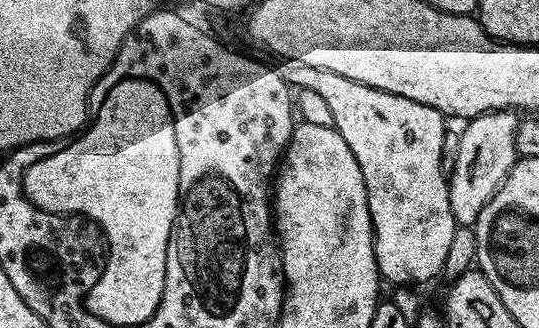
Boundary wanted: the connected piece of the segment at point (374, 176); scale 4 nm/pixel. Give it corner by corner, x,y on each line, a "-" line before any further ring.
280,59
277,75
285,84
321,94
329,110
333,110
334,128
339,131
341,138
345,138
349,150
353,150
353,158
357,158
357,166
361,166
361,178
365,178
380,277
384,281
392,280
395,284
423,284
435,275
438,277
445,266
445,258
448,257
449,245
452,244
453,232
457,227
453,206
449,206
449,178
441,174
441,146
449,130
448,125
443,125
443,113
433,110
433,106
353,82
341,74
333,74
333,70
305,66
296,60

